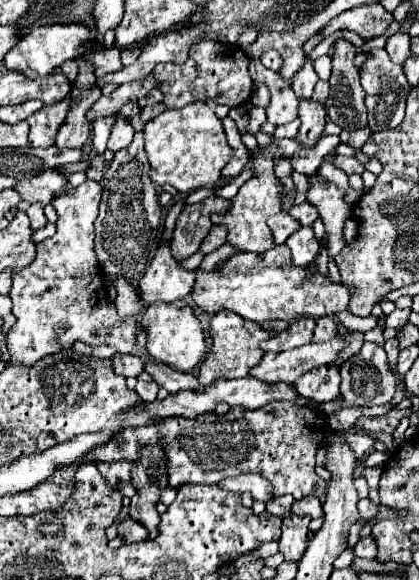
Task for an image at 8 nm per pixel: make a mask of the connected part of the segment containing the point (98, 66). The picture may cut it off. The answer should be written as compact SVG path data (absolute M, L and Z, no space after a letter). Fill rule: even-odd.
M97 50L95 56L91 56L91 64L95 64L95 76L105 76L109 72L117 72L123 68L119 60L119 50Z

